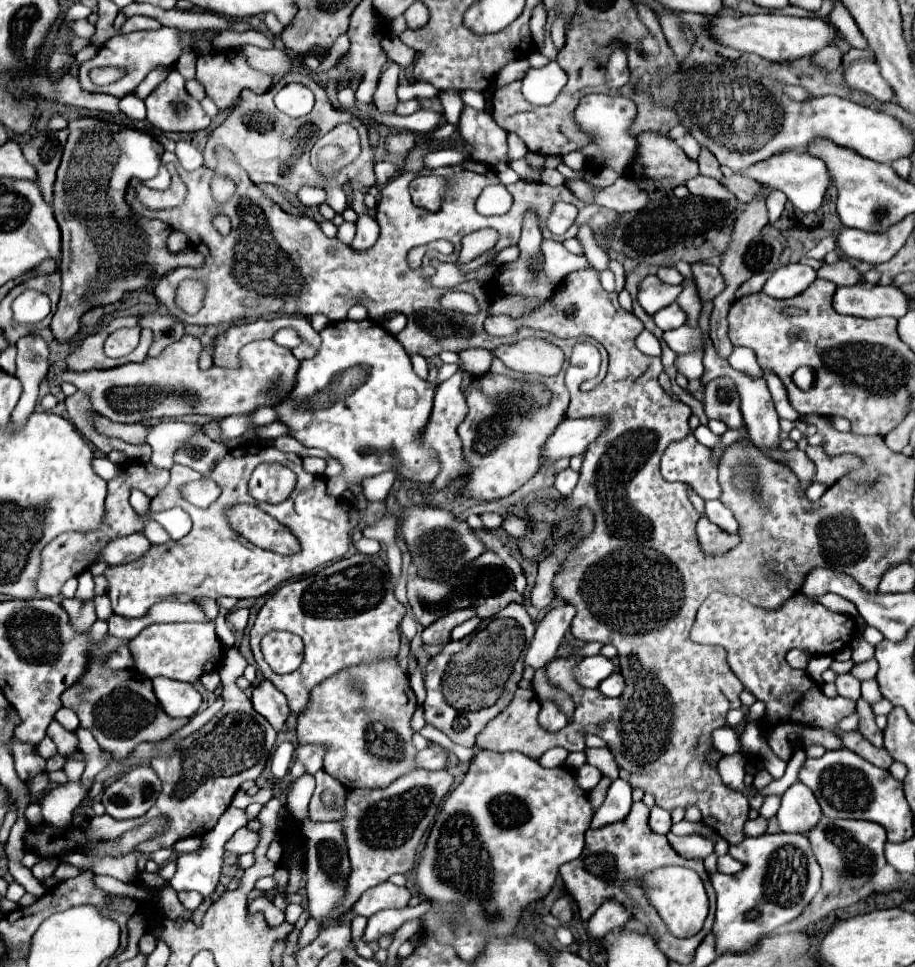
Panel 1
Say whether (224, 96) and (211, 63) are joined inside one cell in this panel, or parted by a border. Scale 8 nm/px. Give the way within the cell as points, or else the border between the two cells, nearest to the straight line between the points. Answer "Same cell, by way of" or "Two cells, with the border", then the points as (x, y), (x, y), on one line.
Same cell, by way of (228, 78)

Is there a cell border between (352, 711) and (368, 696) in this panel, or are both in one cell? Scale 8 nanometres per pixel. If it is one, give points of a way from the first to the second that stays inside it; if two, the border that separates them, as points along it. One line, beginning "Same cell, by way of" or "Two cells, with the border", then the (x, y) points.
Same cell, by way of (360, 704)

